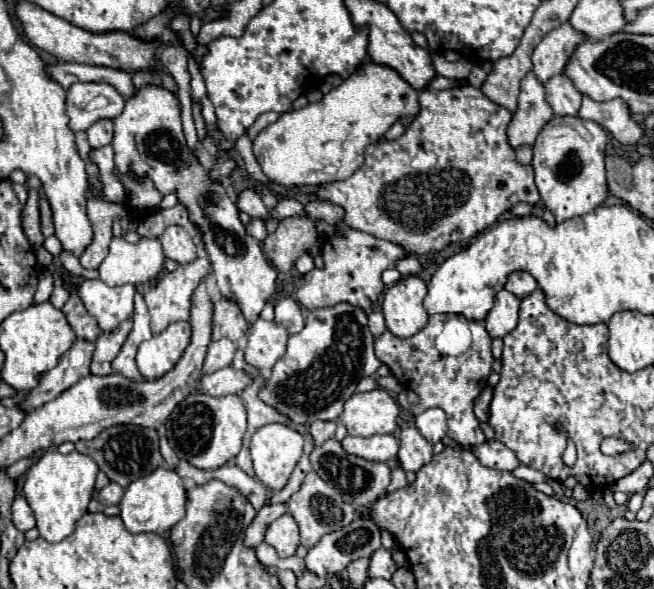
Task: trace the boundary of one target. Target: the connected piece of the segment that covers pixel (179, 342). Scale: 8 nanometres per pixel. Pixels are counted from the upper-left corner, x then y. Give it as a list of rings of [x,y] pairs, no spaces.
[[[178,321],[166,327],[162,333],[154,335],[140,345],[136,355],[136,365],[144,379],[158,379],[166,375],[180,359],[190,343],[190,323]]]

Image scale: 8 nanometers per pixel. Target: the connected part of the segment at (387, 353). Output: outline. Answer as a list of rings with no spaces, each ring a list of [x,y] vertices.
[[[430,315],[426,327],[412,337],[398,339],[390,331],[384,331],[376,339],[376,355],[390,367],[402,387],[418,393],[422,403],[414,407],[416,411],[440,407],[448,417],[448,437],[452,441],[460,445],[482,445],[486,437],[478,427],[472,407],[492,371],[490,341],[482,321],[468,321],[462,315]]]

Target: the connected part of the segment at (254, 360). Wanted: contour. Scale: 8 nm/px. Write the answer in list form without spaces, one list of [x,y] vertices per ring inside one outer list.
[[[258,319],[252,325],[252,333],[248,333],[248,345],[246,345],[246,363],[256,367],[262,375],[268,375],[274,367],[274,363],[286,353],[288,343],[288,331],[286,327]]]

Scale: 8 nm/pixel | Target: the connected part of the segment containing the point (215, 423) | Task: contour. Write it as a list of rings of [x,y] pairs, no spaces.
[[[204,393],[188,395],[166,419],[166,437],[174,453],[198,469],[218,469],[234,459],[246,433],[246,409],[238,395],[210,397]]]

